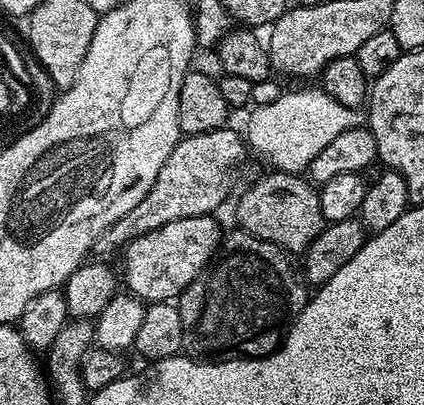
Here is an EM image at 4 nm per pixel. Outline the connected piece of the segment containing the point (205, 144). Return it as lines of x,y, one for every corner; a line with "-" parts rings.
230,128
212,130
202,134
191,134
182,137
181,141
167,156
167,164
159,168
159,176
155,176
155,184
99,240
95,240
92,253
97,256
109,256
120,251
131,240
151,232
155,228
163,228
163,224
171,224
171,220
183,220
191,216
213,214
225,202
225,197
233,190
233,177
237,174
237,165
247,155
247,143
240,133

